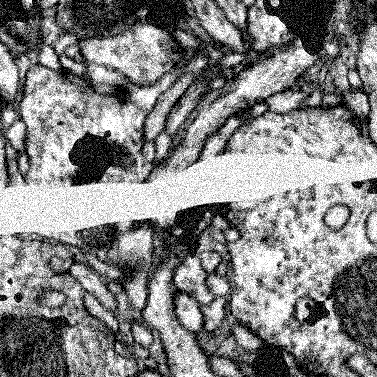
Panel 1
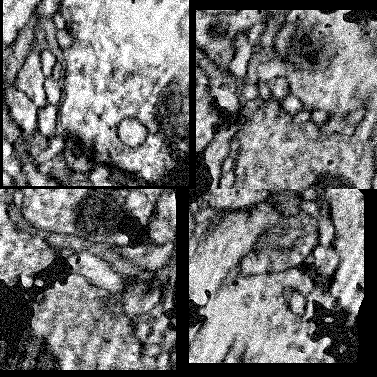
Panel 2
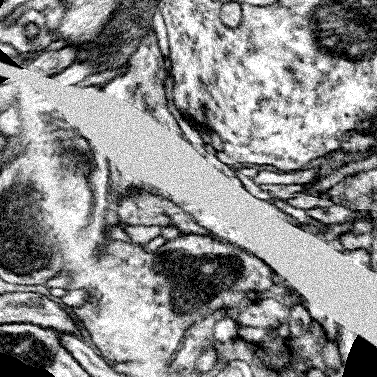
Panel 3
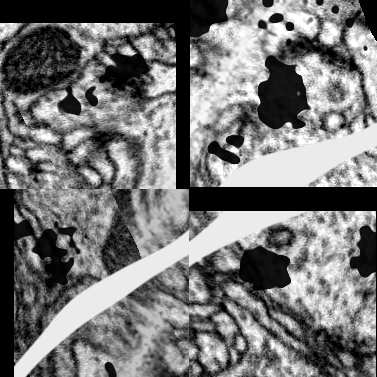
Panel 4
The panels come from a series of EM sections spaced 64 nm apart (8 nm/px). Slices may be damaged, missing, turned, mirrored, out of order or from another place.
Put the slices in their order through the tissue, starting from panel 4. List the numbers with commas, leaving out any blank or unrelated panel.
4, 3, 1, 2

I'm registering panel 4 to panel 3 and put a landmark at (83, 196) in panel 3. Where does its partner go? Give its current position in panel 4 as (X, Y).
(106, 105)

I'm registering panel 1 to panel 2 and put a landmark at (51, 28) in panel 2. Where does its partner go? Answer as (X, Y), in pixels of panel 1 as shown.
(215, 229)

